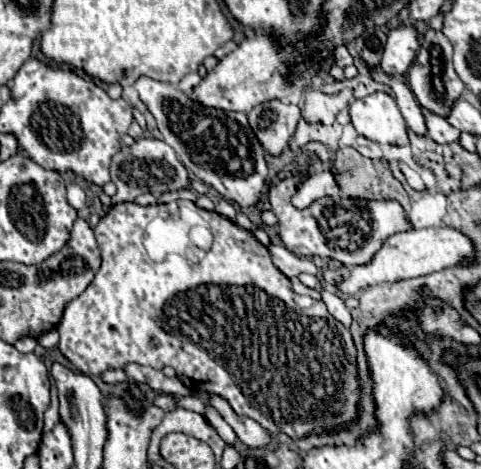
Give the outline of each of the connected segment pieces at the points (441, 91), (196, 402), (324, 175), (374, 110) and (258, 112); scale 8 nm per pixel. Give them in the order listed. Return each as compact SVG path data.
M429 29L421 37L417 57L409 69L409 85L411 85L411 91L415 93L419 105L427 107L429 111L435 111L435 115L439 115L443 119L447 117L447 111L451 111L451 103L455 103L455 99L461 99L463 91L465 91L463 81L457 77L457 73L453 69L451 55L453 55L453 47L451 47L449 39L441 31Z
M192 395L177 399L177 405L179 407L183 407L185 409L195 411L197 413L201 413L201 415L205 417L205 404L204 404L204 402L202 400L192 396Z
M325 169L325 171L319 171L319 173L313 173L301 187L299 191L295 193L293 197L293 205L299 207L299 209L305 209L309 207L315 199L319 197L337 197L339 195L339 185L335 183L337 175L335 171L331 169Z
M377 91L351 103L351 123L367 139L387 145L405 145L407 123L393 95Z
M273 99L255 105L247 117L263 149L271 155L281 155L289 137L295 133L301 111L297 105Z

